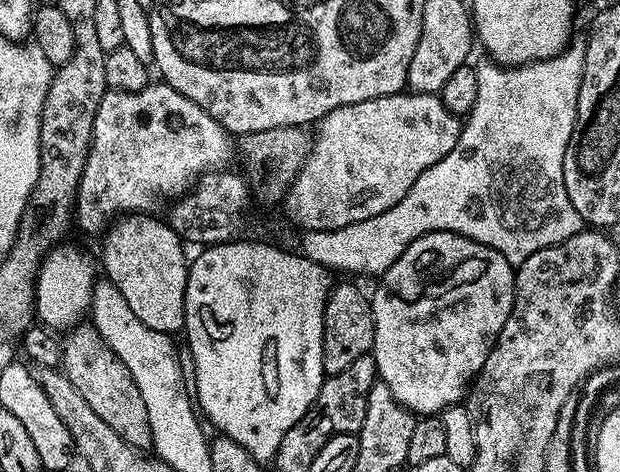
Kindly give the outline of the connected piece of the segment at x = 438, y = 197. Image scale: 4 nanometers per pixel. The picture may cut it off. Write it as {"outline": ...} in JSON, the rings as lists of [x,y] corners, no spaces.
{"outline":[[[570,36],[569,44],[562,53],[542,61],[508,66],[485,59],[482,65],[478,64],[479,96],[475,99],[475,107],[464,118],[455,147],[451,147],[451,151],[447,151],[447,155],[443,155],[435,167],[427,167],[427,171],[415,179],[411,191],[407,191],[407,195],[403,195],[395,207],[347,227],[302,232],[299,246],[301,256],[330,271],[338,269],[341,273],[380,275],[388,271],[395,259],[403,255],[405,248],[424,233],[458,233],[499,251],[509,265],[516,267],[535,255],[535,251],[563,243],[571,239],[571,235],[581,232],[581,216],[579,211],[575,211],[563,183],[563,155],[577,118],[577,100],[587,44],[584,36],[577,36]]]}

